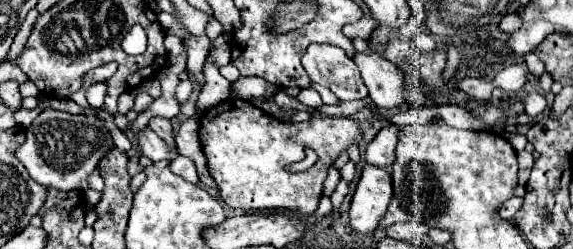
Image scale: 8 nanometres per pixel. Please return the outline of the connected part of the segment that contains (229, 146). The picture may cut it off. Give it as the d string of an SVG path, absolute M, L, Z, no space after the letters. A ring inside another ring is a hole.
M227 99L207 109L199 121L199 133L209 175L215 179L219 195L229 207L241 211L287 209L303 217L317 209L323 181L335 159L349 145L363 139L359 119L313 115L303 123L283 123L243 99ZM307 147L319 155L317 163L307 171L285 171L285 165L303 160Z

